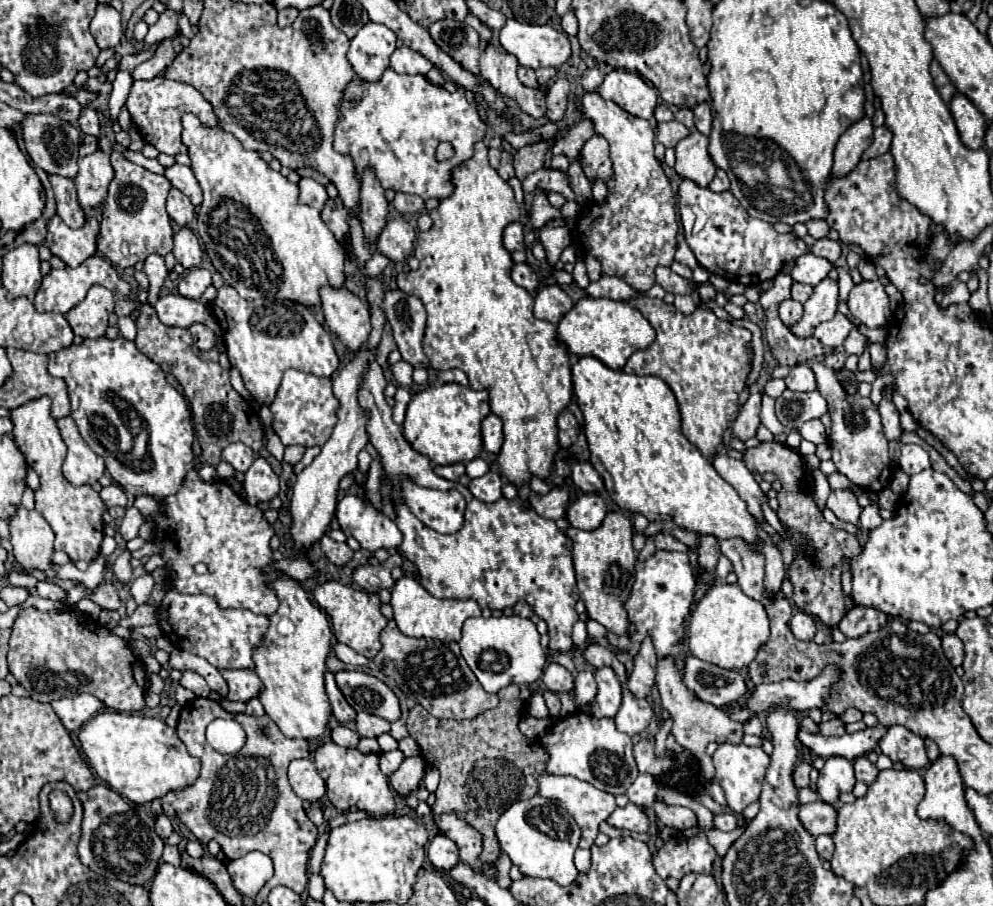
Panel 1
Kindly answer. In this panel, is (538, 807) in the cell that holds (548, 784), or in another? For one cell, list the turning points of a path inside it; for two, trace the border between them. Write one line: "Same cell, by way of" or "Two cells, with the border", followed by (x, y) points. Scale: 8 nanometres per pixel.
Two cells, with the border (538, 795), (561, 803), (569, 811), (569, 814), (573, 816), (581, 829), (581, 839), (578, 847)

